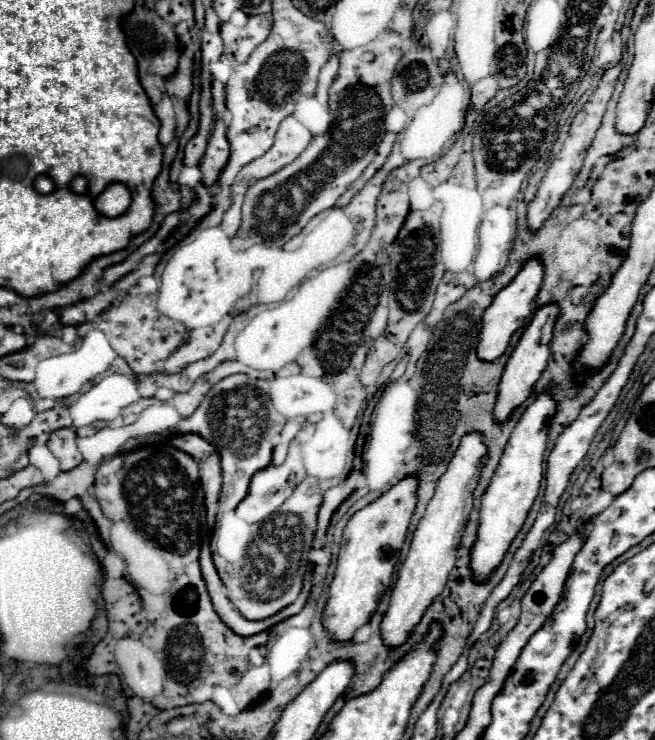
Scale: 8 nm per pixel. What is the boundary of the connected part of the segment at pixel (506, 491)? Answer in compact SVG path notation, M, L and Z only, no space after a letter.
M540 394L534 404L526 408L522 414L520 422L516 424L504 454L500 458L500 464L490 480L490 486L486 488L482 496L482 506L480 506L480 524L478 524L478 534L476 542L470 548L470 572L474 582L484 582L488 580L494 570L502 564L512 540L520 532L534 498L538 496L540 480L542 480L542 458L546 450L546 434L548 434L548 420L554 416L556 404L548 394Z

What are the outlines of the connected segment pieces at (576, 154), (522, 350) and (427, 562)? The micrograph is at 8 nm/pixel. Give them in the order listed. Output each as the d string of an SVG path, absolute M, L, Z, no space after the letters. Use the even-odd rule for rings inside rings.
M614 66L614 68L606 70L604 76L602 76L602 80L600 80L600 84L598 84L598 88L596 88L596 92L590 96L590 100L588 100L588 102L582 106L582 110L576 114L576 118L574 118L574 122L572 122L572 126L570 126L570 136L566 138L562 150L556 154L556 158L552 160L550 168L546 170L542 182L538 184L536 198L528 204L528 216L526 216L526 218L528 218L528 228L530 228L532 232L536 232L536 230L546 222L546 218L550 218L550 214L552 214L554 208L560 204L560 200L564 198L564 194L566 194L568 188L572 186L574 178L578 176L578 172L580 172L580 168L582 168L582 160L584 160L584 156L586 156L586 152L588 152L588 148L590 148L590 144L592 144L592 140L594 140L596 130L600 128L602 114L604 114L604 110L606 110L606 104L608 104L612 92L614 92L614 82L618 80L620 72L622 72L622 66Z
M548 304L548 306L542 306L540 310L536 310L534 316L530 318L530 322L528 322L528 326L526 326L526 330L524 330L518 346L514 348L512 356L508 358L506 370L504 370L502 380L500 380L498 400L496 400L496 408L494 408L494 420L496 420L496 424L508 422L510 416L514 414L514 410L522 402L526 402L530 398L532 388L538 382L538 378L544 372L544 368L548 364L548 358L550 358L550 340L552 340L552 328L554 328L556 316L558 316L556 304Z
M472 432L466 434L456 450L454 458L448 464L448 470L440 478L436 486L436 494L430 500L410 544L410 552L398 570L398 580L392 588L388 612L382 618L380 632L382 642L388 648L402 646L414 628L420 624L426 608L442 594L448 574L456 562L456 550L460 546L460 538L466 530L466 522L472 510L472 492L476 488L478 476L482 472L486 460L486 446L482 444L482 436Z

